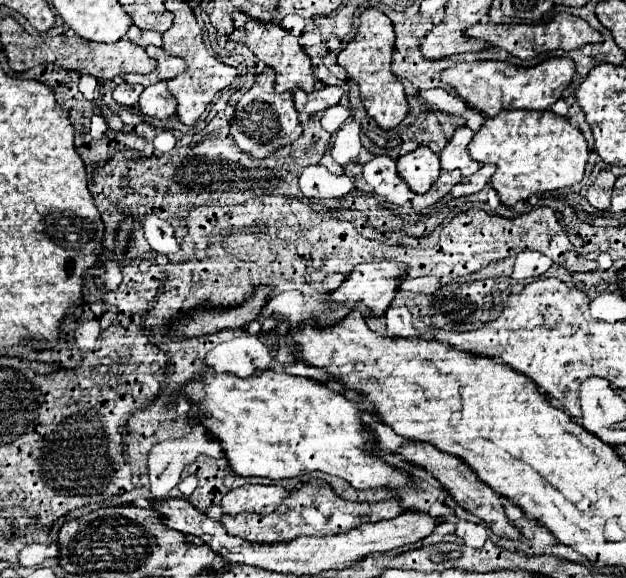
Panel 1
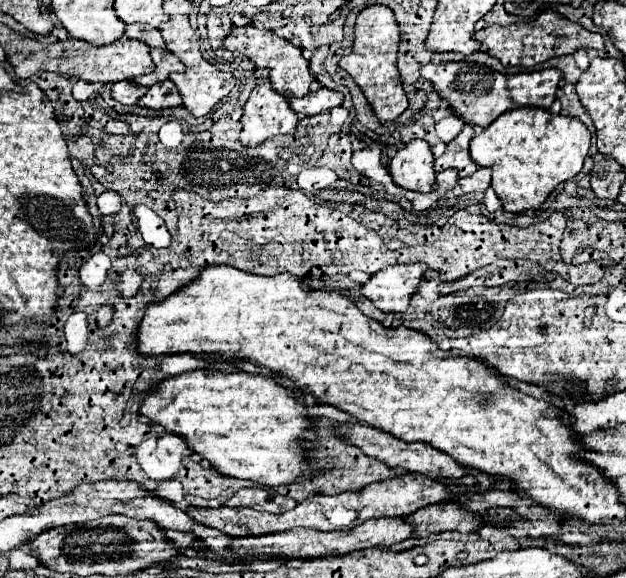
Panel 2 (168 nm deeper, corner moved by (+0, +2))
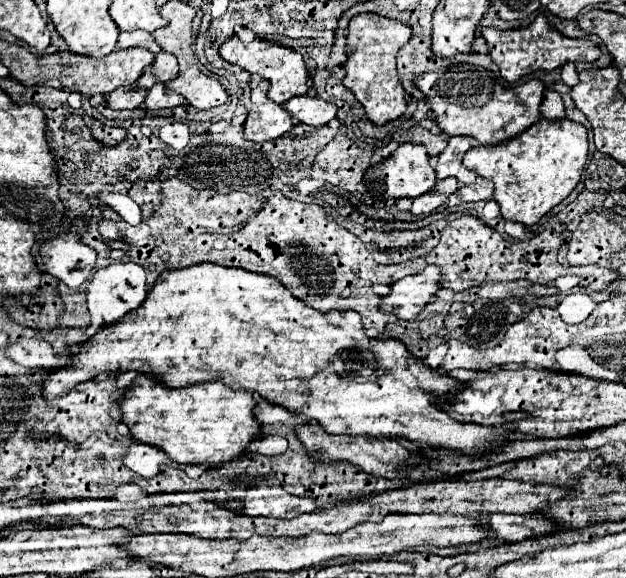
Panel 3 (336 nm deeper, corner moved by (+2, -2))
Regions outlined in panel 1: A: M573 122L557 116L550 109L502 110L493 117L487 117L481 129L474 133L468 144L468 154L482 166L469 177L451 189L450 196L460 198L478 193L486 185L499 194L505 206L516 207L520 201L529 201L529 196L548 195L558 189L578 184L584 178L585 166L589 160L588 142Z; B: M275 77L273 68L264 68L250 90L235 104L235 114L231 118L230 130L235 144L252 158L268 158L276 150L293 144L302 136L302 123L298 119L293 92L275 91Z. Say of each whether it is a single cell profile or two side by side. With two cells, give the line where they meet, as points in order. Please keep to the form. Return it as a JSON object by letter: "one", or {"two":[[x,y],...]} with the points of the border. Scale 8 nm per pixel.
{"A":{"two":[[482,165],[490,162],[495,167],[489,180],[490,183]]},"B":"one"}

